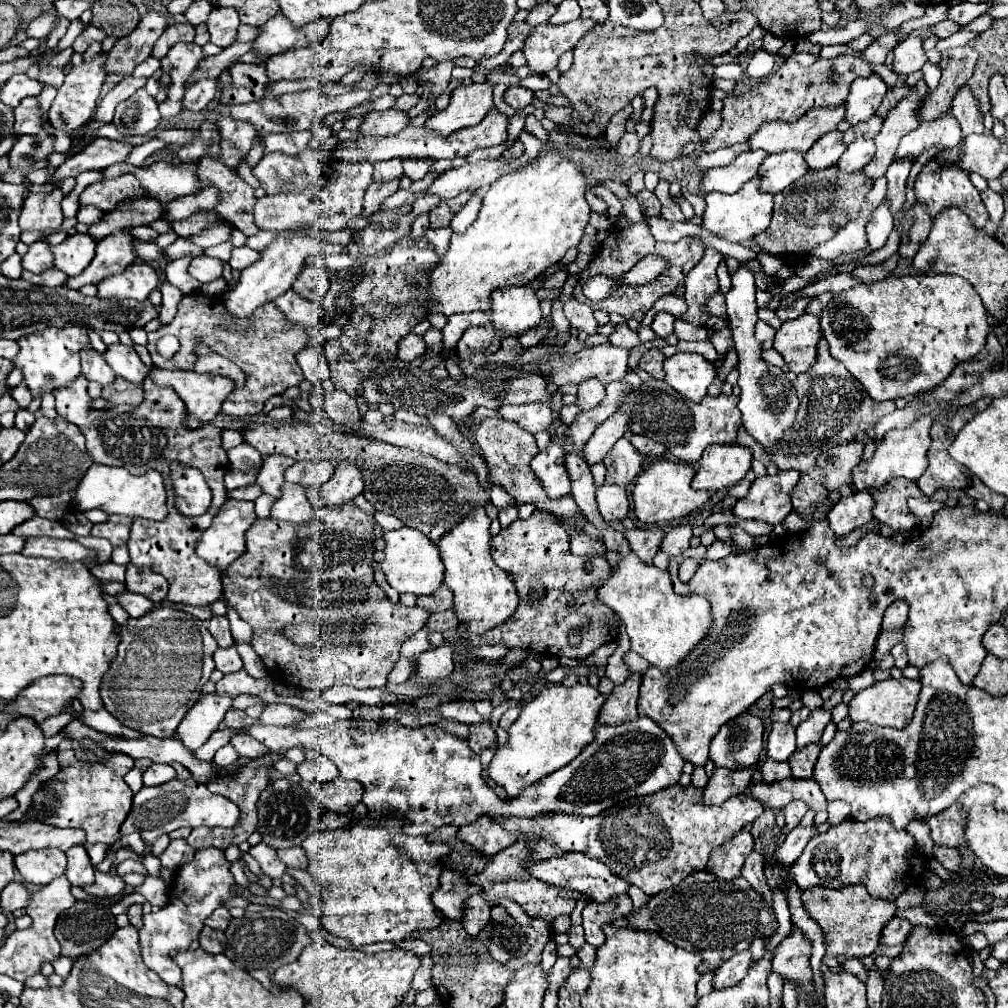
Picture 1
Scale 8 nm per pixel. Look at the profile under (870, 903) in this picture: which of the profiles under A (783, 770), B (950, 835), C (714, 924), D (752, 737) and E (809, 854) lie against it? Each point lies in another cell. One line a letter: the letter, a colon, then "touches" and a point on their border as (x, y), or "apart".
A: apart
B: apart
C: apart
D: apart
E: touches (849, 885)

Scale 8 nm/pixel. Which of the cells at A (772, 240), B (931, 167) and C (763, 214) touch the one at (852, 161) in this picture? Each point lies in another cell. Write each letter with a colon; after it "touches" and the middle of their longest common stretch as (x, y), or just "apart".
A: touches (847, 171)
B: apart
C: apart

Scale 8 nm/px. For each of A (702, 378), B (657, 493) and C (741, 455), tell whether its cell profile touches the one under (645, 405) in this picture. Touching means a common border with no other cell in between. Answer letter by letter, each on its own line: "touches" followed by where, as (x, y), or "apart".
A: touches (683, 395)
B: touches (685, 462)
C: touches (711, 445)

